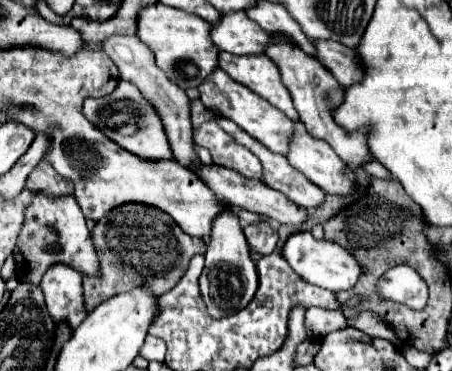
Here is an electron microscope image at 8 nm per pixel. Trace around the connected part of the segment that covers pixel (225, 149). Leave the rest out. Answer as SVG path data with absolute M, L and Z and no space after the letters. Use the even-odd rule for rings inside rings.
M215 121L197 127L193 131L193 139L197 145L203 145L211 151L215 165L231 167L249 179L261 177L261 161L249 149L235 143Z

